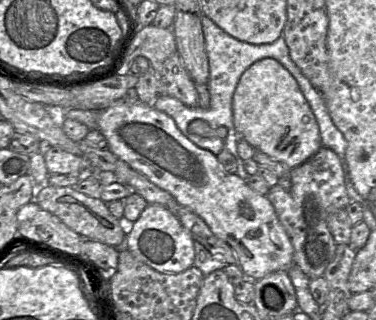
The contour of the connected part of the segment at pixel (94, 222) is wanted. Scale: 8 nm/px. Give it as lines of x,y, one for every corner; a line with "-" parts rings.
47,183
38,187
34,200
42,209
58,217
68,228
84,239
90,239
112,247
124,247
126,235
120,220
114,217
101,199
89,197
73,187
54,187

